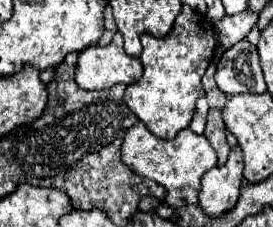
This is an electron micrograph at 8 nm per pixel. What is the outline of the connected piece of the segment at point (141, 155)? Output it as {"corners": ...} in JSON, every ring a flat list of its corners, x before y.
{"corners":[[143,122,131,126,125,134,121,146,123,162,139,176,151,178,157,184,165,186,165,202,173,208,181,208,187,204,197,204,197,196,201,190,201,176,217,166,217,154,205,136,191,132,189,128,181,130,173,140,161,140,153,136]]}

